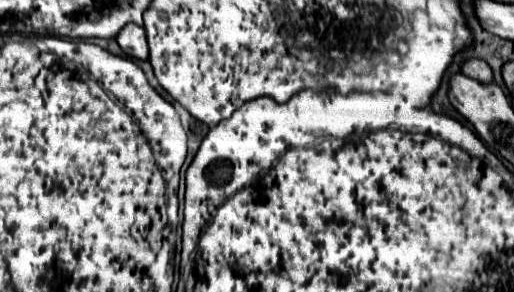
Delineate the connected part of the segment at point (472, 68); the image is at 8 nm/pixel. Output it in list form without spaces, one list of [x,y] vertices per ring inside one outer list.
[[[470,59],[462,65],[462,73],[470,79],[476,79],[476,81],[482,81],[482,83],[492,83],[494,77],[492,77],[492,69],[488,67],[486,61],[480,61],[480,59]]]

